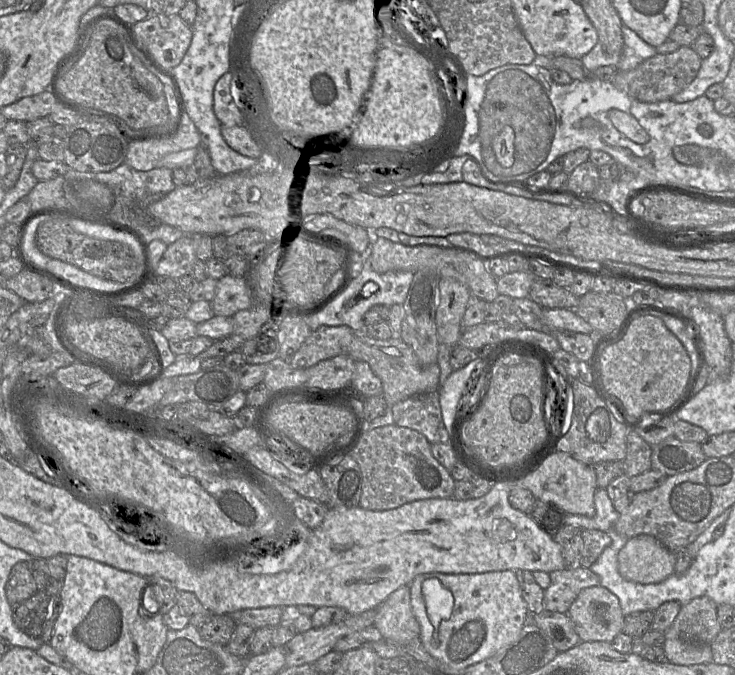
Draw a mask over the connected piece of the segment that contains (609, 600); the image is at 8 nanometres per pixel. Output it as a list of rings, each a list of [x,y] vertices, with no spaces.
[[[600,585],[581,590],[567,614],[582,642],[611,643],[622,632],[625,618],[618,597]]]

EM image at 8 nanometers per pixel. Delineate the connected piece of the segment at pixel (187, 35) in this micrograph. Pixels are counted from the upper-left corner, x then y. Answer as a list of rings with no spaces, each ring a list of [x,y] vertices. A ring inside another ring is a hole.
[[[150,14],[146,19],[129,25],[129,35],[136,46],[151,60],[159,70],[172,73],[180,64],[192,41],[192,28],[179,14]]]

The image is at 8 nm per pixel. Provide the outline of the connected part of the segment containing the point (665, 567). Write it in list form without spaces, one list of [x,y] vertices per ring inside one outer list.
[[[651,535],[628,539],[618,553],[620,575],[640,584],[659,583],[675,573],[675,552]]]

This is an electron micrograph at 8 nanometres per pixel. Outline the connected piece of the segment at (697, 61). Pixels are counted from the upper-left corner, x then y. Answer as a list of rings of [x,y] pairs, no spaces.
[[[680,46],[672,53],[657,53],[634,69],[617,71],[611,82],[618,90],[640,102],[656,103],[671,100],[696,78],[702,60],[691,46]]]

